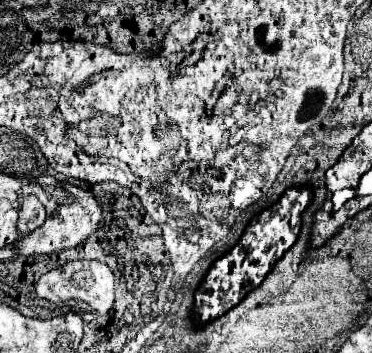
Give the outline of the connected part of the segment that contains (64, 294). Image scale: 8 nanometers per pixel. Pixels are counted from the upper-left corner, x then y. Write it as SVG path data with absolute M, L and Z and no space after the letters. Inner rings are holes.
M73 260L63 266L57 266L49 272L45 272L39 282L35 284L35 290L45 290L45 295L37 295L49 302L63 302L63 300L83 300L91 304L93 310L99 314L107 314L113 308L113 272L105 262L99 260Z

